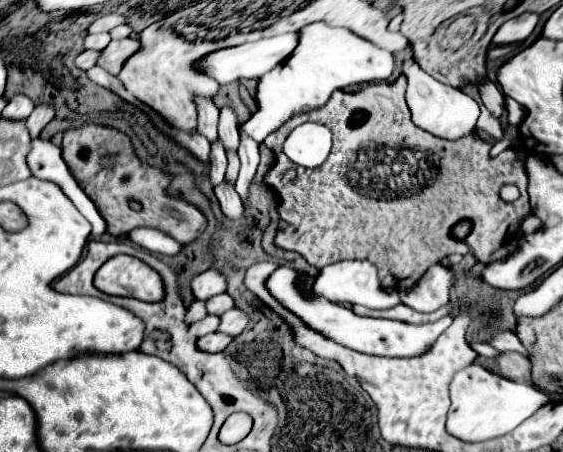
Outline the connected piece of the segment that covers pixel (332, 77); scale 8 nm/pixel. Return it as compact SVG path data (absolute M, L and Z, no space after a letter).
M315 22L303 26L297 34L299 40L295 50L269 74L259 78L255 94L257 112L253 112L251 118L239 126L241 134L253 138L255 142L263 142L267 134L277 130L277 126L281 126L293 114L323 106L335 90L341 90L349 84L387 80L397 66L391 52L373 46L345 28L333 28L325 22Z

